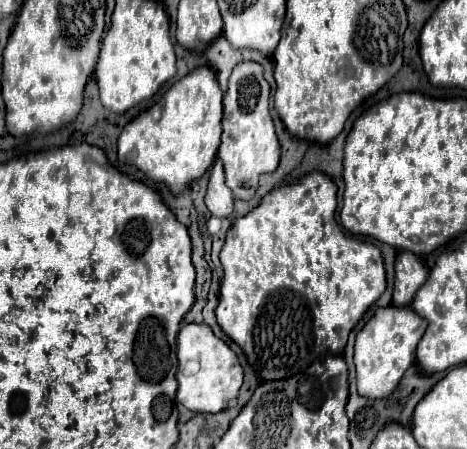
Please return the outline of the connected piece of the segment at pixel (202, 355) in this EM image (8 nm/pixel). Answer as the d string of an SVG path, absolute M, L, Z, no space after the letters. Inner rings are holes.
M205 323L183 325L177 335L177 401L195 413L219 413L239 393L243 385L243 369L229 345L213 335Z

